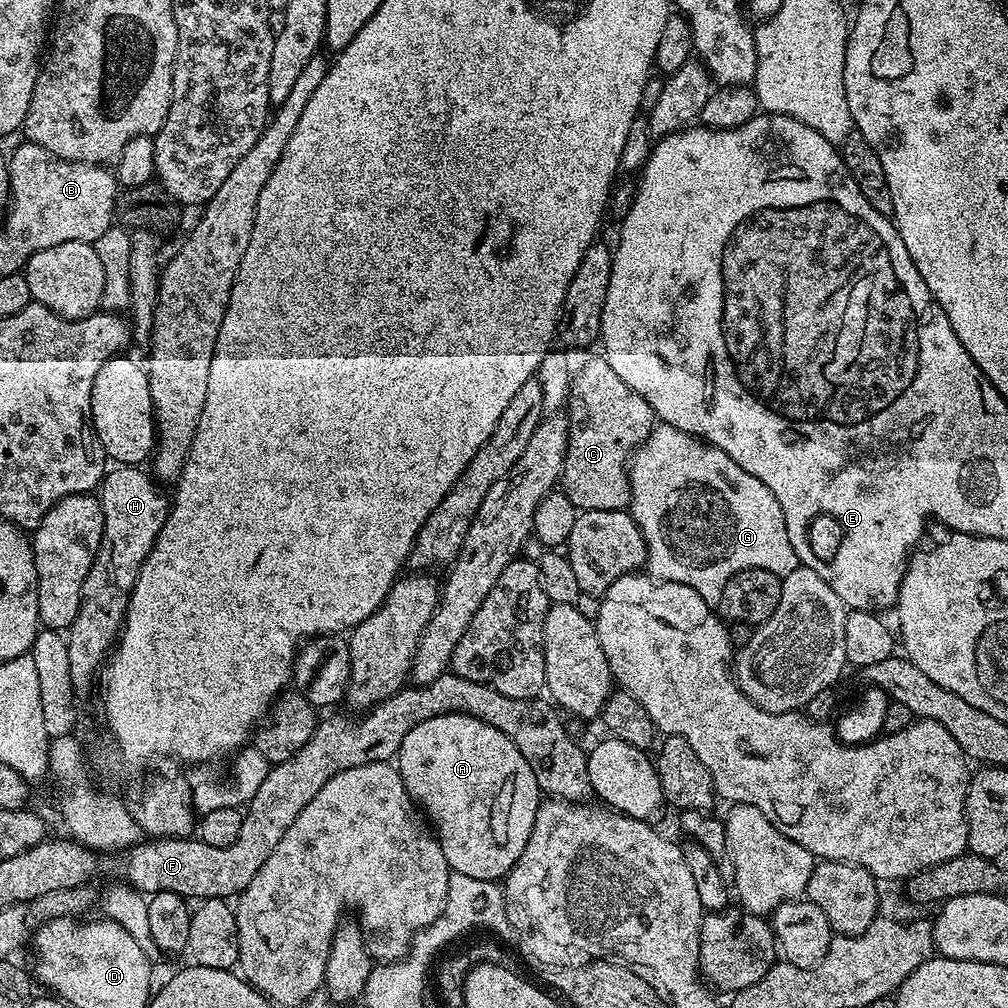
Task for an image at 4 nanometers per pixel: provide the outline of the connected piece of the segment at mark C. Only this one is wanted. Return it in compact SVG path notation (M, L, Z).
M588 360L575 369L566 405L568 445L564 469L559 483L580 512L590 510L625 511L631 505L632 491L628 481L628 465L632 453L652 432L657 418L650 402L642 398L614 370L607 360Z

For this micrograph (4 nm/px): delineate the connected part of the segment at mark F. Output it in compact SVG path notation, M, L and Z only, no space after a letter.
M451 670L443 672L429 684L401 688L367 709L361 720L352 716L328 716L325 720L323 717L302 750L286 758L286 762L271 765L262 786L243 809L242 830L238 830L238 838L234 838L230 846L206 846L195 838L156 838L148 842L152 844L139 842L114 855L112 872L141 894L173 892L196 902L239 897L250 878L262 870L262 862L274 854L274 846L282 842L282 834L290 830L290 822L302 814L310 798L314 798L334 774L354 766L391 761L399 753L402 738L406 738L414 726L455 712L478 718L478 722L486 722L494 726L494 730L506 734L506 738L518 746L522 758L530 762L530 770L534 770L541 793L552 798L583 801L593 795L586 775L588 757L585 749L580 749L568 737L555 711L557 709L547 699L510 698L498 694L490 684L470 682Z

